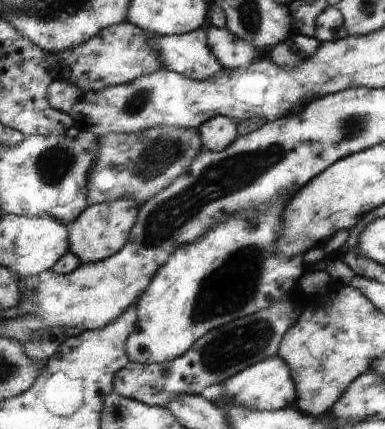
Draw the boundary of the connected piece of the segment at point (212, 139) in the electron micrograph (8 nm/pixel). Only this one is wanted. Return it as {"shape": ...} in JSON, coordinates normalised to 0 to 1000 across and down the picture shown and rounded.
{"shape":[[[556,270],[519,294],[517,315],[530,350],[577,352],[618,319],[616,282],[587,270]]]}

